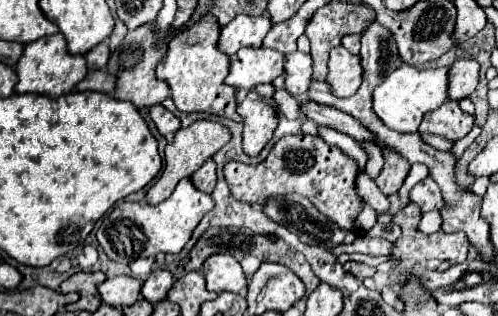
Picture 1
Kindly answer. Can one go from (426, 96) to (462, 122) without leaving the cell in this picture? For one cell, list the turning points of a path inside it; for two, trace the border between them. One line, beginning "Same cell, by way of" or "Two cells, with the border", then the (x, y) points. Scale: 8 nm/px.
Two cells, with the border (419, 132), (418, 129), (423, 116), (431, 110), (440, 108), (450, 99)

